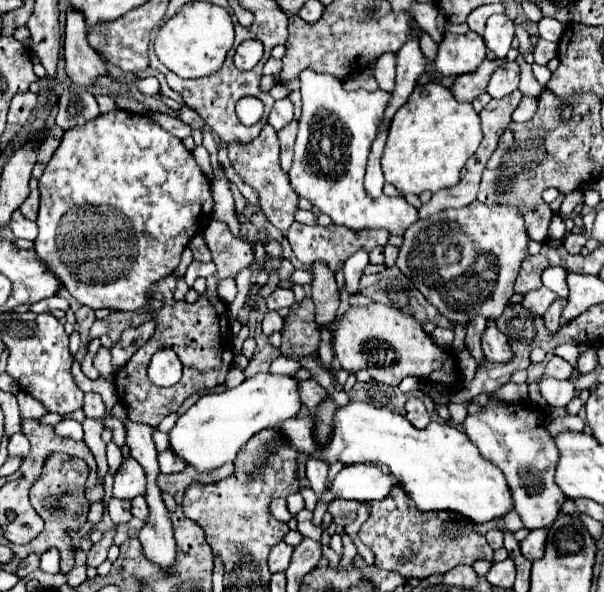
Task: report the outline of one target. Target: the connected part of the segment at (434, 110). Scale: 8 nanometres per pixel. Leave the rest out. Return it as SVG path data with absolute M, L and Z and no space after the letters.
M432 81L428 85L418 85L410 95L410 101L394 115L390 125L388 143L382 155L382 171L386 175L386 183L392 183L404 195L406 193L420 195L424 191L436 193L440 189L452 187L460 181L460 169L478 149L480 141L482 141L480 117L474 111L472 103L458 103L450 93L450 89L440 83Z

